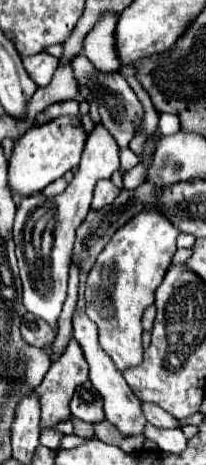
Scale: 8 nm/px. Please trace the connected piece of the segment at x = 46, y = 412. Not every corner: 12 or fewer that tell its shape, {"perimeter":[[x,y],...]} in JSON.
{"perimeter":[[71,337],[51,363],[41,395],[41,427],[71,415],[69,401],[89,365]]}

